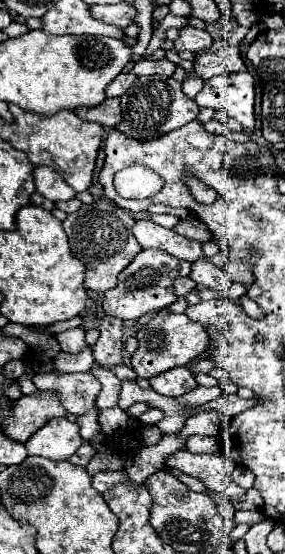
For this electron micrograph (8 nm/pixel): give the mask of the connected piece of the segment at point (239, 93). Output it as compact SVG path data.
M249 71L225 73L221 77L207 79L197 93L195 103L199 107L211 107L225 111L229 117L241 123L245 135L255 131L255 81Z

